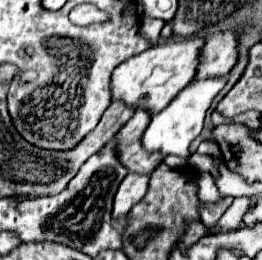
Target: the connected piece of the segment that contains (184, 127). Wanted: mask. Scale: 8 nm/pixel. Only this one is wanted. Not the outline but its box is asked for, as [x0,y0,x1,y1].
[142,76,228,158]

